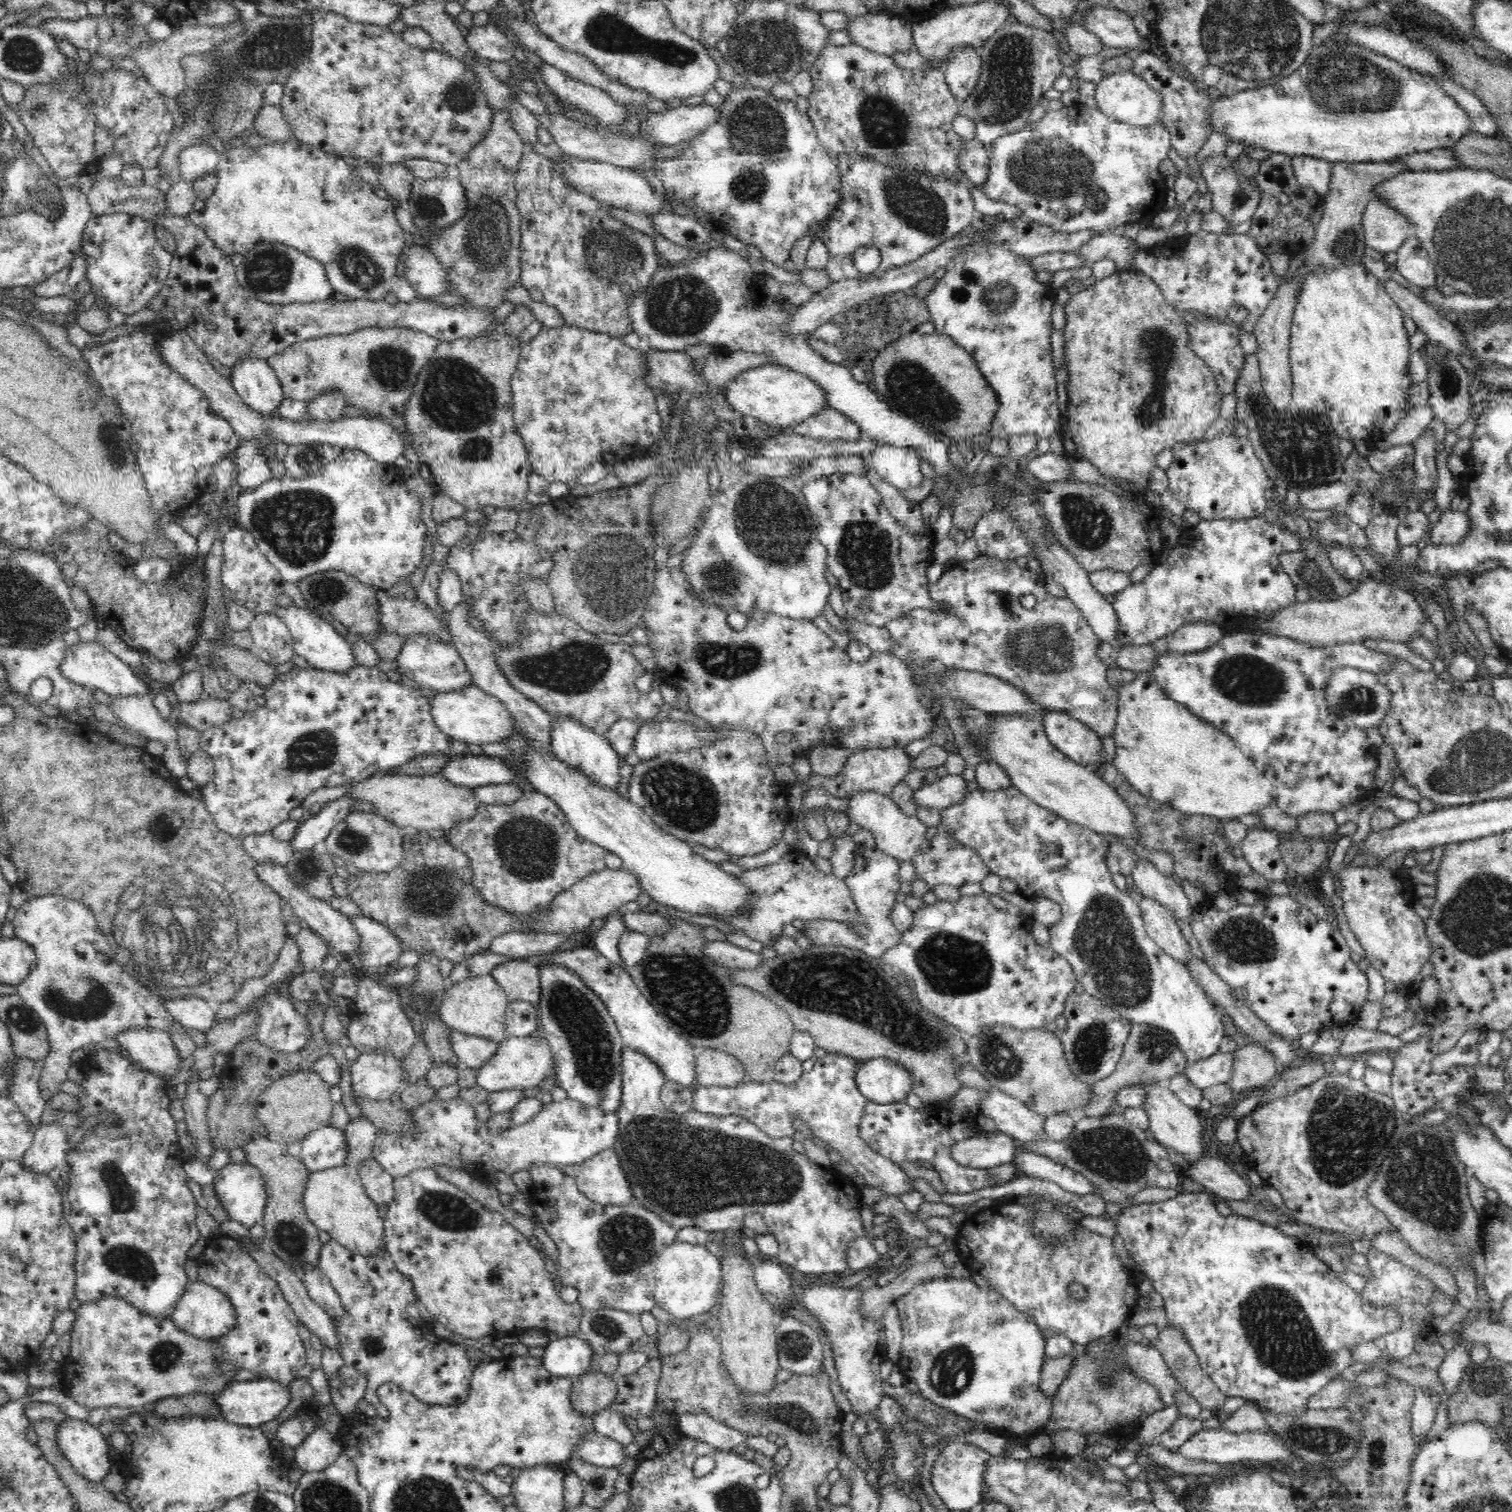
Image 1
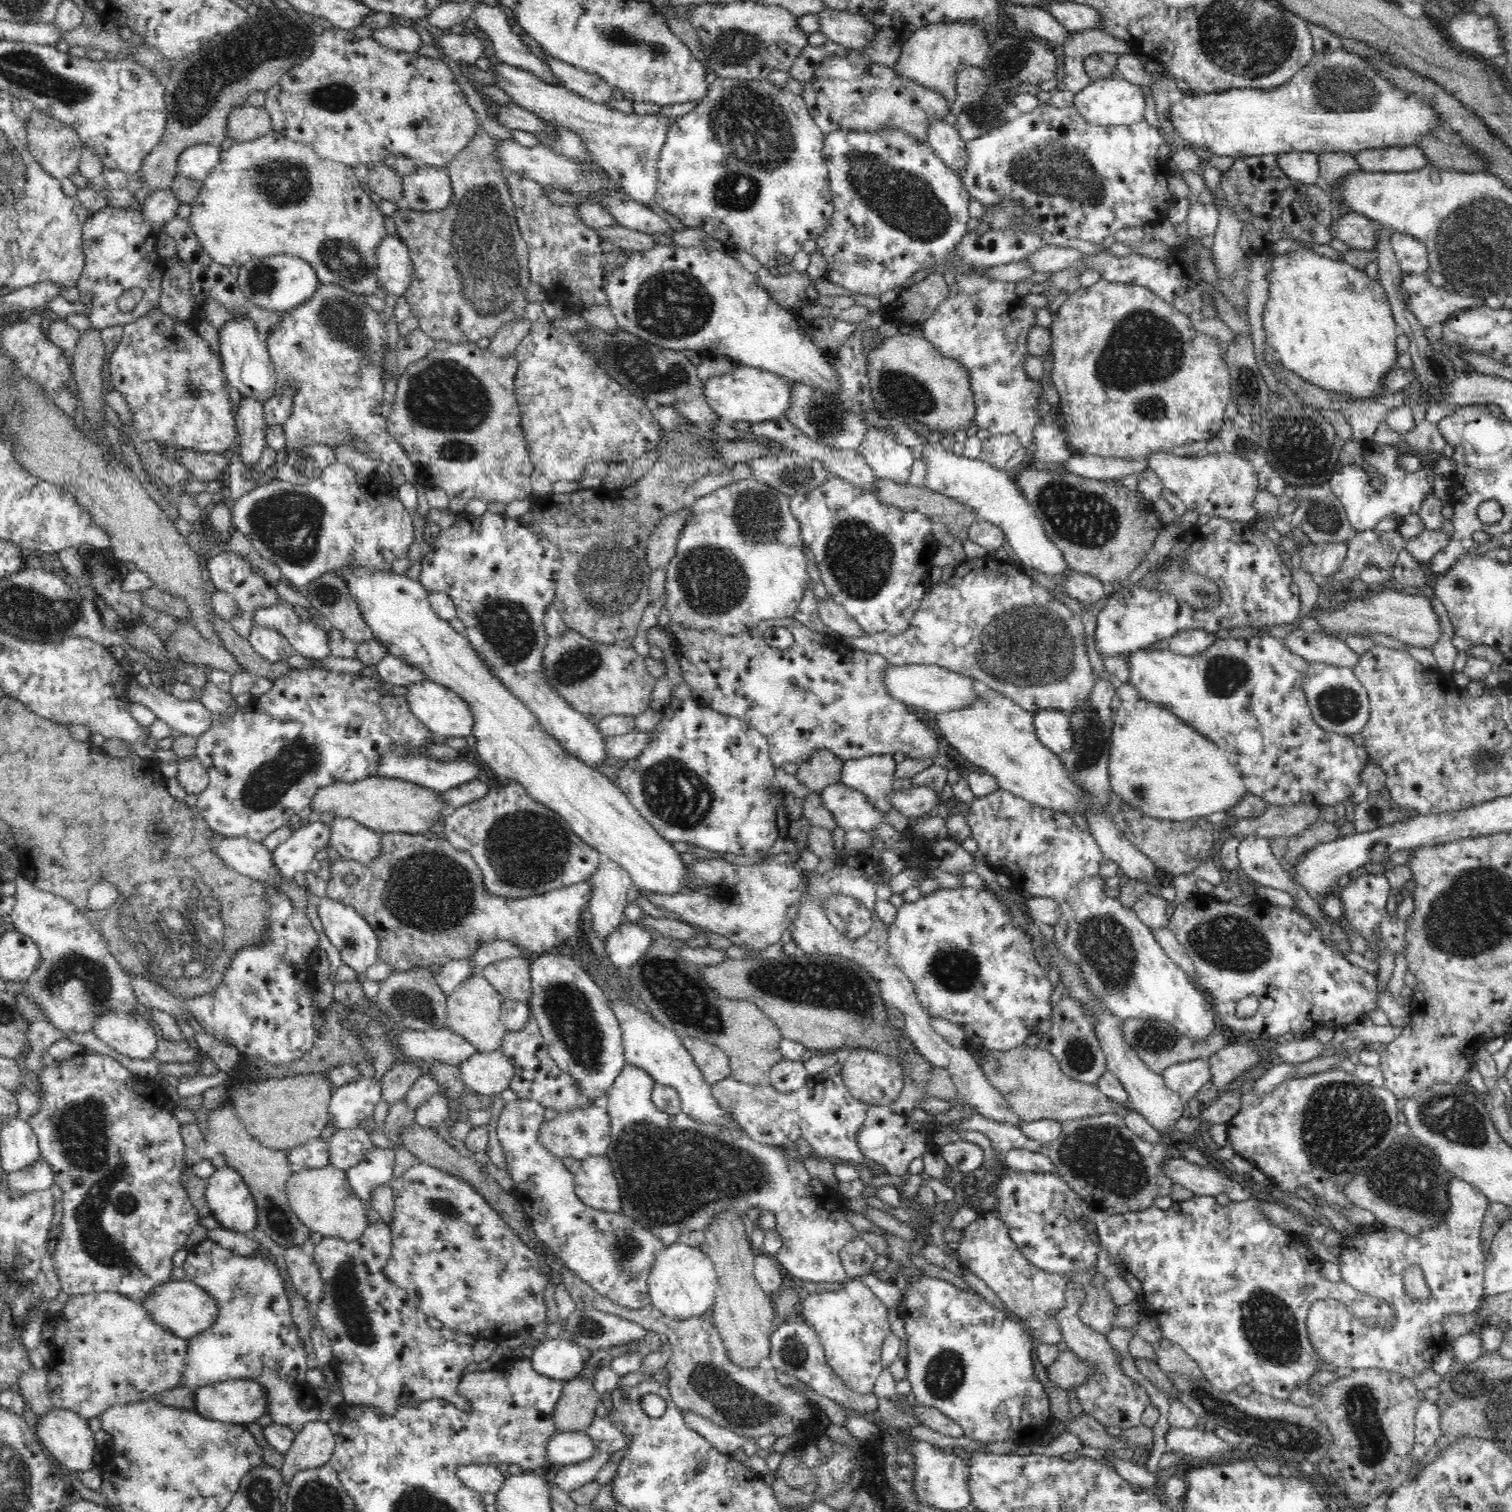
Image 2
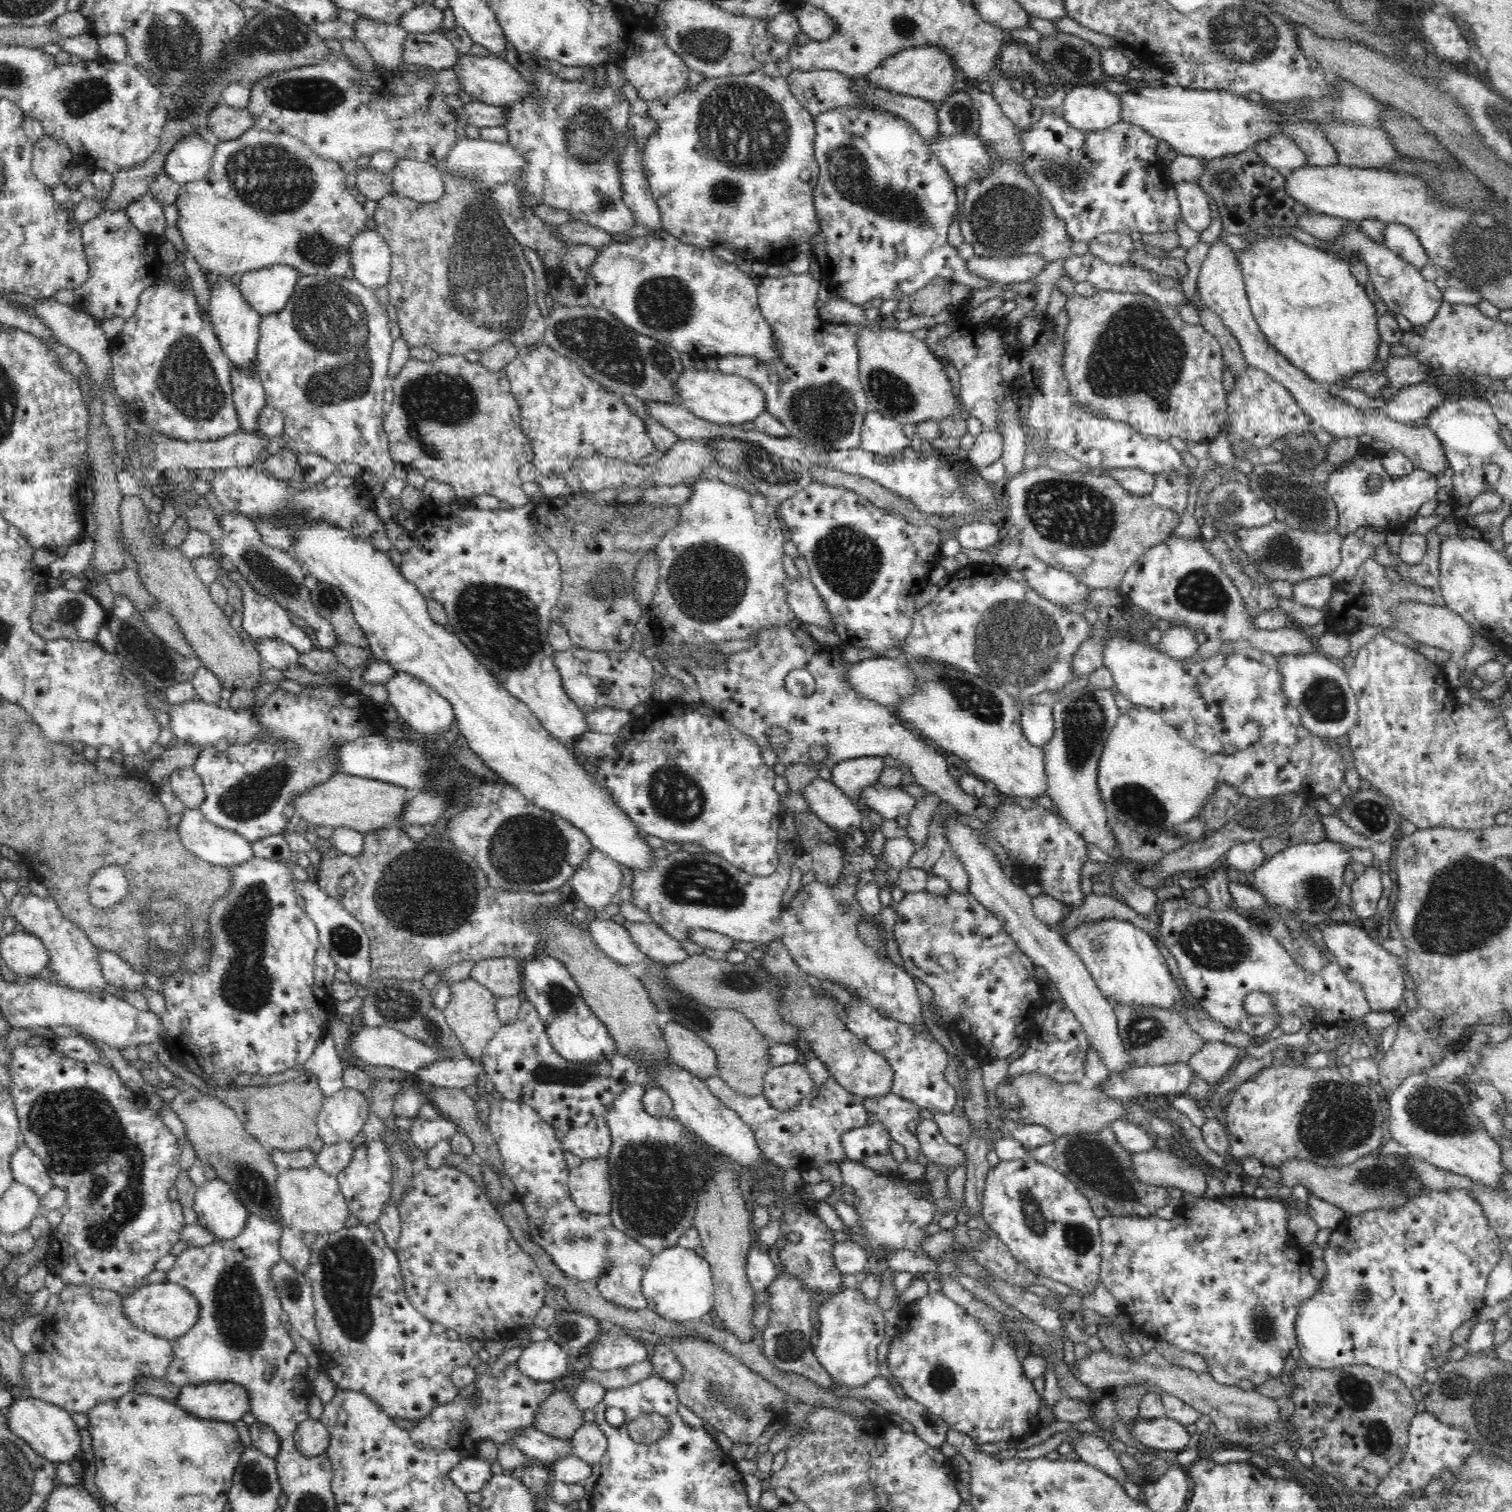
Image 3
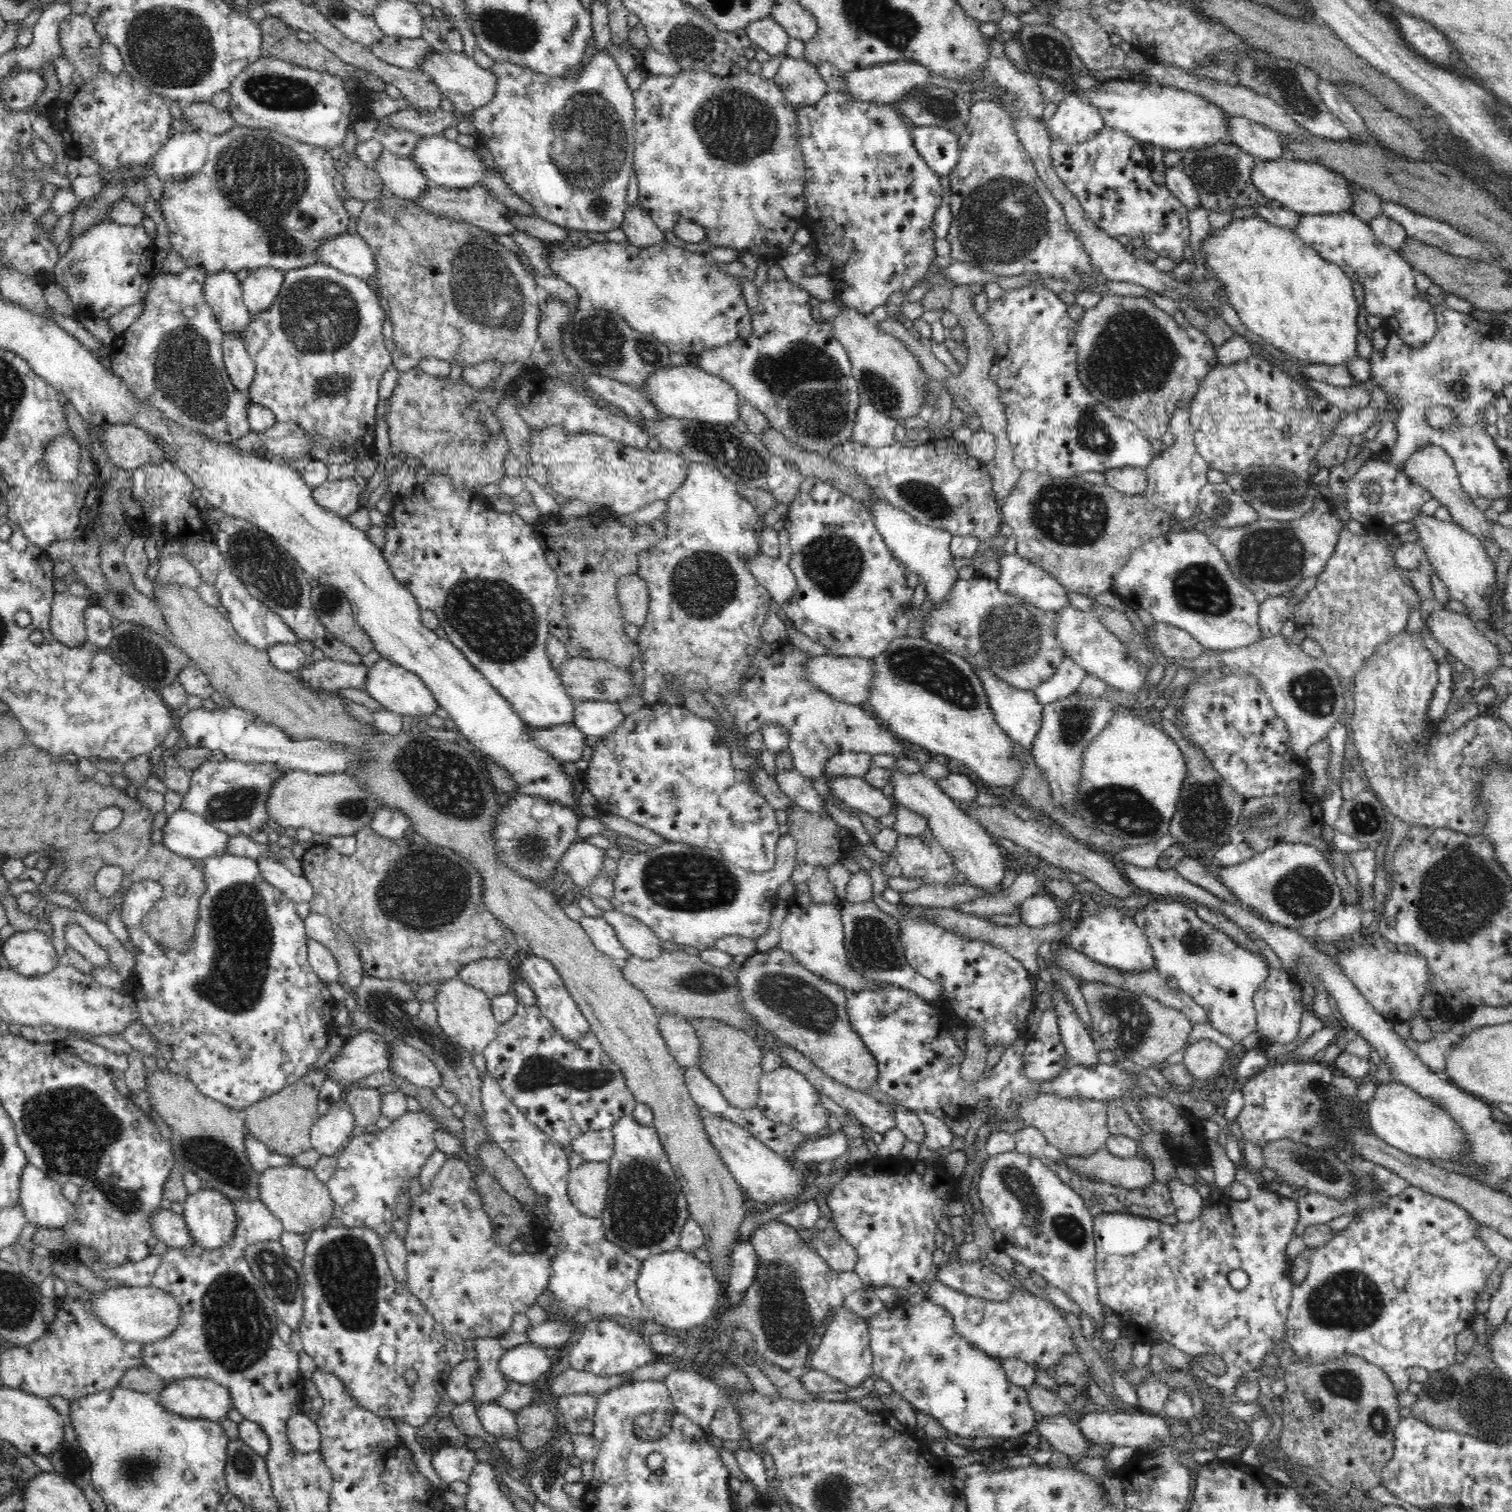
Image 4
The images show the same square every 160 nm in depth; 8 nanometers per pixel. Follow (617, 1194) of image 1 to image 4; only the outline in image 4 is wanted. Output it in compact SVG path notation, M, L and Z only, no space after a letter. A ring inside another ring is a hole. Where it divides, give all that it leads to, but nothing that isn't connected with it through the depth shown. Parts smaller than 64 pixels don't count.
M609 1161L584 1162L570 1170L567 1189L571 1203L582 1214L600 1217L609 1191Z

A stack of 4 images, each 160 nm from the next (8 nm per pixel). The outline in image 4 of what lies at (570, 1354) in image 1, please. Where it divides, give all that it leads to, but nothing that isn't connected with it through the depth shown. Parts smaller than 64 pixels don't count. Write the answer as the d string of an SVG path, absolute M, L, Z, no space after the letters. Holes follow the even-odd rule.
M530 1342L506 1349L499 1358L500 1372L508 1379L527 1385L540 1380L554 1366L544 1349Z

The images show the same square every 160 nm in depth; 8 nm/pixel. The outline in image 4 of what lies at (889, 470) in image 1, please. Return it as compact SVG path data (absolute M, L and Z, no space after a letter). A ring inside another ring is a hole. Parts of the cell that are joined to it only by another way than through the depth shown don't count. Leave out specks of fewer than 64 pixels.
M870 403L858 407L851 439L872 448L890 446L894 439L894 428L898 421L890 418Z

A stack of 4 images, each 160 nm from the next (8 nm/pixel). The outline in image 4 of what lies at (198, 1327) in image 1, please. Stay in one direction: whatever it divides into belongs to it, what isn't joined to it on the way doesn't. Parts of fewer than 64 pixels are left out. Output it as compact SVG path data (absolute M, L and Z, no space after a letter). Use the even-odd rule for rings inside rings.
M148 1286L110 1287L93 1292L91 1310L102 1324L110 1327L126 1342L154 1342L172 1334L180 1324L182 1309L177 1300L164 1290Z

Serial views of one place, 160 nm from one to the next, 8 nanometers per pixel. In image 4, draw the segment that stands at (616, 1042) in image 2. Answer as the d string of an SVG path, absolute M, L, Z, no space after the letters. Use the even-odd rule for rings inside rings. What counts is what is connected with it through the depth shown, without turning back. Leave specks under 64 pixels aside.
M532 954L524 955L521 960L521 970L526 982L530 984L532 990L536 994L537 1007L542 1015L548 1017L551 1024L554 1024L555 1030L569 1042L578 1042L582 1036L592 1034L590 1023L587 1018L582 1015L578 1004L572 999L572 995L566 989L562 977L558 975L558 971L550 964L548 960L539 958Z

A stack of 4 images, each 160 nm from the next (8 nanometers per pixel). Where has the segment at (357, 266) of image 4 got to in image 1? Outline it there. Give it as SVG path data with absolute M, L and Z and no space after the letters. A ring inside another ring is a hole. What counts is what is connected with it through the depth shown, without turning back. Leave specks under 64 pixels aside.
M406 245L399 256L404 264L404 277L420 297L440 296L449 293L448 274L427 247Z

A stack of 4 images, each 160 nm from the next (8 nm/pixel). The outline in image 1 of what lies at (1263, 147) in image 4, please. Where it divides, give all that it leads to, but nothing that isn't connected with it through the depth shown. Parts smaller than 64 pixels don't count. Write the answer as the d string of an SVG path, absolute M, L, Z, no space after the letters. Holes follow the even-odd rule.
M1294 155L1291 158L1291 165L1293 175L1302 186L1314 189L1325 198L1331 177L1329 161L1305 155Z

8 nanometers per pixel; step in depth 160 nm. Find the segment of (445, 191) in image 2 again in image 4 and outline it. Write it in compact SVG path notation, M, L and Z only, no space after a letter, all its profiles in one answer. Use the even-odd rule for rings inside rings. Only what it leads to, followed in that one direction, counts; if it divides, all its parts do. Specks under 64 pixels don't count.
M384 149L372 165L379 173L387 194L413 201L431 186L430 180L422 174L411 158L398 158Z

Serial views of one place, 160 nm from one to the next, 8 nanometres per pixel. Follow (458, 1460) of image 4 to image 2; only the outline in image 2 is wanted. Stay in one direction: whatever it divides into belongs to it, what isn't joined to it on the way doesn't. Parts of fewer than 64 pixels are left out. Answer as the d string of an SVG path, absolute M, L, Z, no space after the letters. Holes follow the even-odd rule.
M492 1464L461 1465L456 1475L458 1485L476 1491L478 1494L498 1493L506 1479L505 1474Z

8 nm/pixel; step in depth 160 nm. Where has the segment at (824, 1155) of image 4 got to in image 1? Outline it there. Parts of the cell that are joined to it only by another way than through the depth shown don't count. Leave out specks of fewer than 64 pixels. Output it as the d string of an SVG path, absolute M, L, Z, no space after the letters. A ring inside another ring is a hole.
M901 1101L893 1104L868 1102L864 1115L860 1118L860 1137L880 1156L890 1159L894 1164L903 1162L931 1162L939 1172L942 1184L947 1192L964 1194L990 1187L995 1184L989 1176L989 1169L970 1168L958 1164L950 1154L952 1146L967 1138L981 1134L975 1129L976 1114L952 1115L950 1105L945 1102L937 1105L924 1105L916 1110Z

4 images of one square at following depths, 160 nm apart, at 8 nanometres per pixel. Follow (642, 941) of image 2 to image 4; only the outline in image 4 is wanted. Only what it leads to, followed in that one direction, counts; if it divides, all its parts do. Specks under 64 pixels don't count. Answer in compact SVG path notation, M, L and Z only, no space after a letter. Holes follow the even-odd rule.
M584 915L579 919L581 927L588 933L590 940L596 948L611 957L616 962L622 963L632 955L619 941L614 927L600 917Z

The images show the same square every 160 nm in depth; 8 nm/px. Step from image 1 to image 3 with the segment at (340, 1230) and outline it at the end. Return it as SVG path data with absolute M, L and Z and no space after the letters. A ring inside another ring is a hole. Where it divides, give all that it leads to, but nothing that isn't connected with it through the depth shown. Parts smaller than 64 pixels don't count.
M314 1164L308 1168L280 1170L275 1185L284 1226L295 1229L298 1233L314 1234L336 1232L345 1227L344 1221L350 1214L336 1175L330 1176Z

